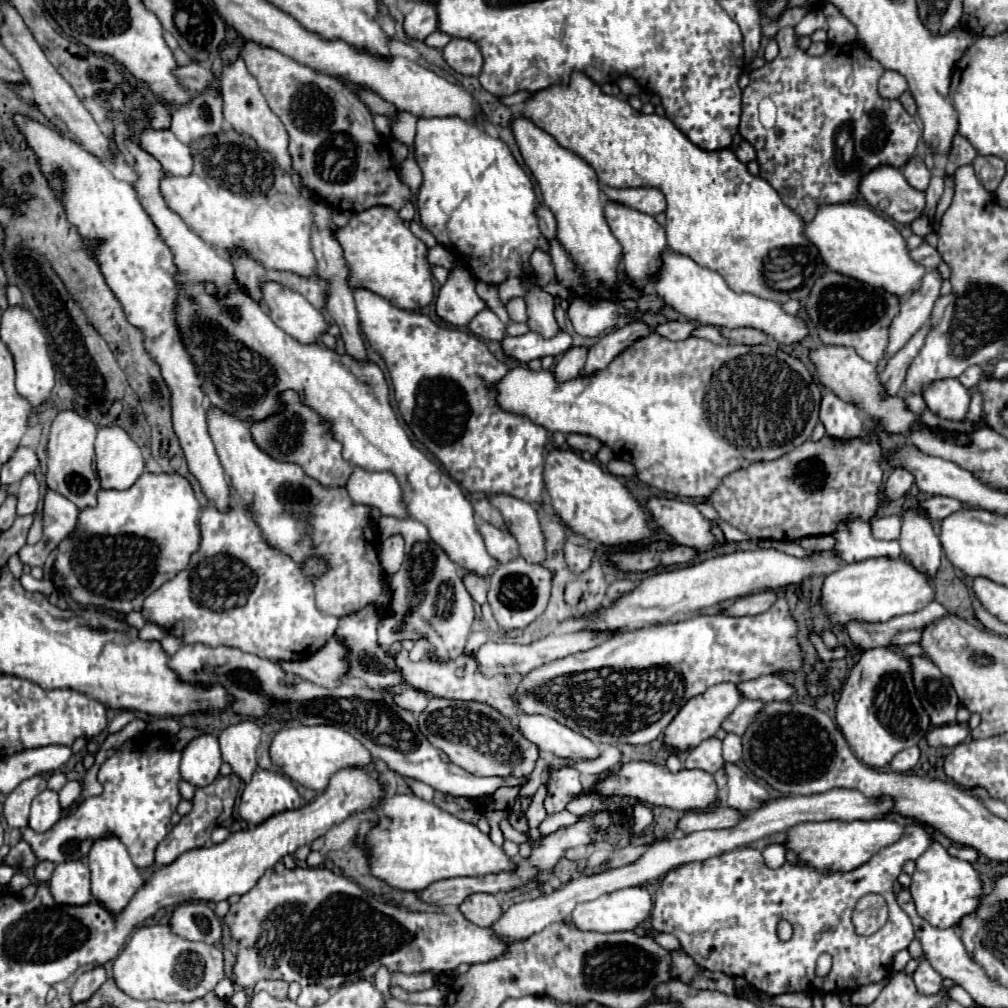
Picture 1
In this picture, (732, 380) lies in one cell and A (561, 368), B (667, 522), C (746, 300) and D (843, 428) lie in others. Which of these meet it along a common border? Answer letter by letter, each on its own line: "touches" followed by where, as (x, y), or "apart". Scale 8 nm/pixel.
A: touches (564, 381)
B: touches (677, 497)
C: touches (776, 343)
D: touches (819, 406)

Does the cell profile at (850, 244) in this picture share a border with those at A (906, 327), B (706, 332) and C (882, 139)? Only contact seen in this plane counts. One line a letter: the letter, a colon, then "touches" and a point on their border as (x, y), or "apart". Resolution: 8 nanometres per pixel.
A: touches (918, 289)
B: apart
C: touches (830, 204)

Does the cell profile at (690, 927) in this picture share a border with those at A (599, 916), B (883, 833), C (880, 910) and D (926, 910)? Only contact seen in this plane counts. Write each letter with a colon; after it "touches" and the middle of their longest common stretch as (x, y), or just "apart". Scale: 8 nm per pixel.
A: touches (651, 912)
B: touches (858, 865)
C: touches (855, 908)
D: touches (925, 850)

